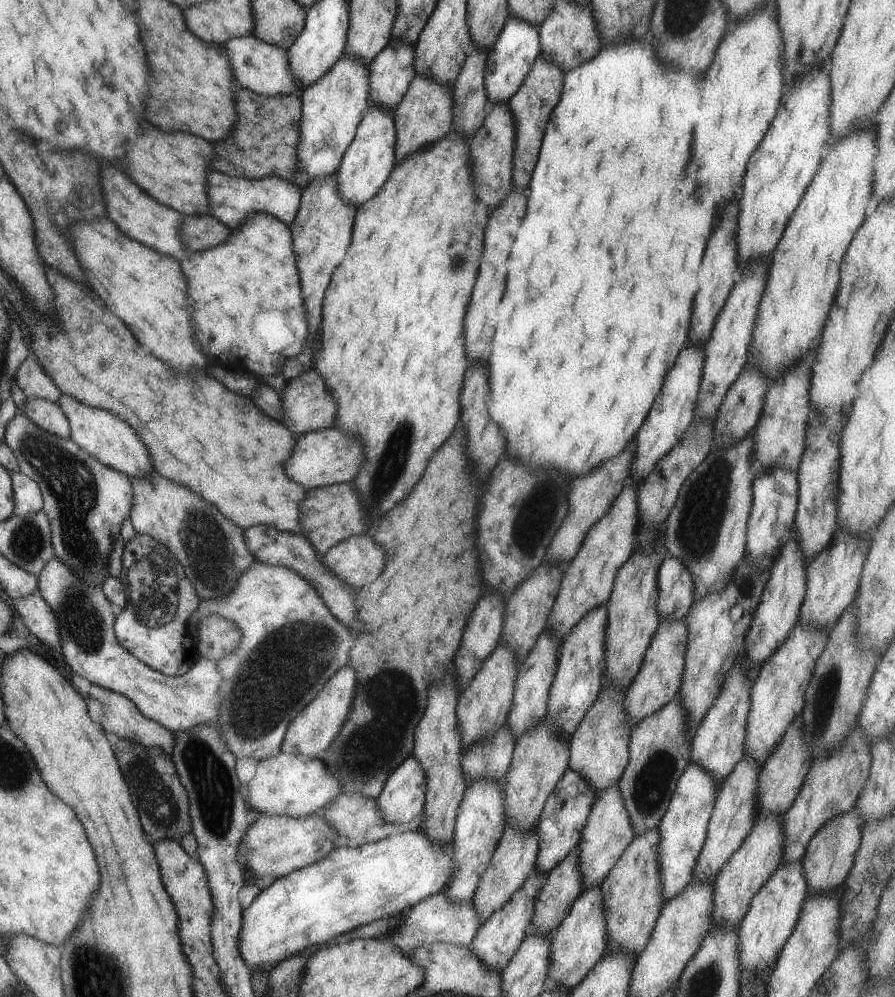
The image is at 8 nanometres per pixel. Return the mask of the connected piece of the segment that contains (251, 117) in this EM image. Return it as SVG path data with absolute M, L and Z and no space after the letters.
M234 87L236 119L230 133L212 144L214 155L208 162L213 171L230 177L260 179L279 177L292 180L296 172L296 144L299 142L298 122L301 116L299 94L258 95L253 91Z

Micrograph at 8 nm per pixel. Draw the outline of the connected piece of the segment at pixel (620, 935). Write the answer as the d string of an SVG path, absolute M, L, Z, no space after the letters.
M657 828L635 835L598 886L602 894L607 944L620 947L637 956L649 940L655 919L663 904L656 859L658 842Z

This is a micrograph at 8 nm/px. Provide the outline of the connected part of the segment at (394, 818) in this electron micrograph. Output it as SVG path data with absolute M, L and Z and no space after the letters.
M409 755L386 778L374 802L383 823L403 824L423 808L426 776L420 762Z

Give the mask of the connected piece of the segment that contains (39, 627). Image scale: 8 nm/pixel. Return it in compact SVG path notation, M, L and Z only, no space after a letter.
M37 592L12 600L15 612L20 616L26 629L41 642L60 647L60 636L51 607Z

